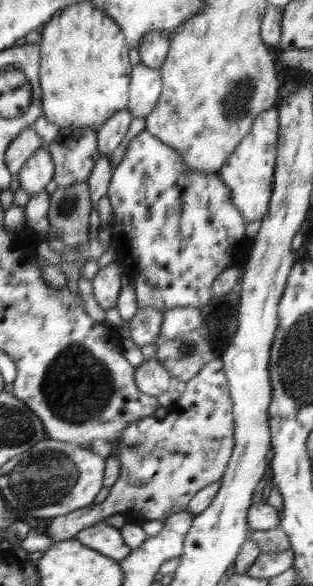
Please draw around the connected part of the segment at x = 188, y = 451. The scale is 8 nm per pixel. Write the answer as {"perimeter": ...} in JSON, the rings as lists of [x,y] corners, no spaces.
{"perimeter":[[[220,355],[186,383],[205,384],[205,402],[199,400],[199,404],[183,410],[183,414],[168,412],[166,417],[161,419],[151,415],[142,418],[143,420],[137,420],[129,428],[125,428],[123,434],[115,442],[112,442],[110,456],[118,458],[121,473],[110,488],[109,495],[103,502],[97,505],[92,504],[90,508],[83,507],[66,515],[51,518],[47,535],[54,542],[73,539],[81,529],[99,521],[104,522],[113,514],[129,513],[129,510],[135,510],[141,516],[147,516],[147,521],[164,521],[168,516],[186,510],[196,492],[222,479],[234,449],[234,414],[228,380]]]}

